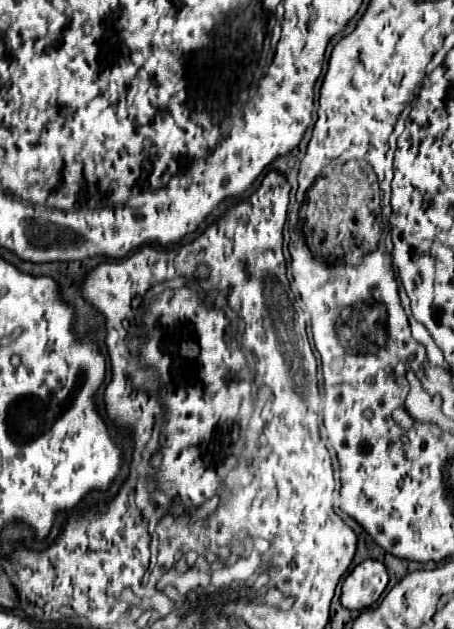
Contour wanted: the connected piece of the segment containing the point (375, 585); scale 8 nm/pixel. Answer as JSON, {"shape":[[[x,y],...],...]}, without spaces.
{"shape":[[[363,561],[347,577],[341,589],[341,605],[347,609],[367,609],[385,591],[389,581],[381,561]]]}

